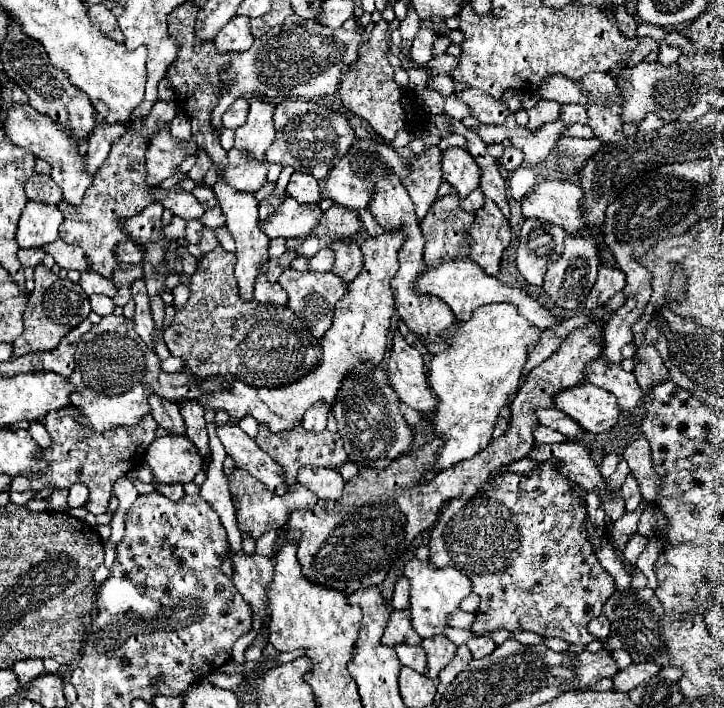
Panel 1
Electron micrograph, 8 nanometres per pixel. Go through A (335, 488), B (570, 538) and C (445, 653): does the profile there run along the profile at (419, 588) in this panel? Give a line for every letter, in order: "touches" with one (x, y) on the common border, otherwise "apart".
A: apart
B: touches (454, 568)
C: touches (433, 636)

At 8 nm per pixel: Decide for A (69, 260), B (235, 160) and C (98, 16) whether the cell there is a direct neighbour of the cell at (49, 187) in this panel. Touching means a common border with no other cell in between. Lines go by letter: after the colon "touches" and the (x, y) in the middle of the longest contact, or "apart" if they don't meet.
A: apart
B: apart
C: apart

